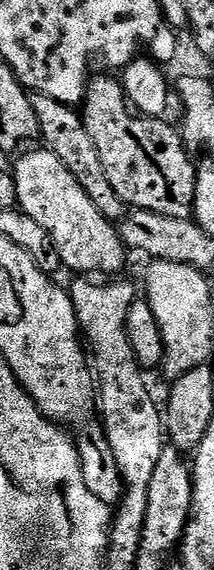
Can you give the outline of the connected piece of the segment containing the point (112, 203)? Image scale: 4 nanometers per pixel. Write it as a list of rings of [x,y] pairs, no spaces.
[[[30,92],[29,98],[31,107],[35,107],[35,116],[39,119],[40,140],[44,148],[50,149],[55,159],[59,159],[59,163],[63,163],[63,167],[75,175],[75,183],[87,191],[91,203],[103,211],[108,221],[120,222],[127,212],[126,203],[119,199],[119,195],[115,195],[115,187],[111,187],[107,171],[103,171],[103,162],[99,159],[99,151],[95,151],[95,142],[91,140],[91,135],[87,135],[84,116],[74,106],[59,103],[59,99],[51,99],[51,95]]]

